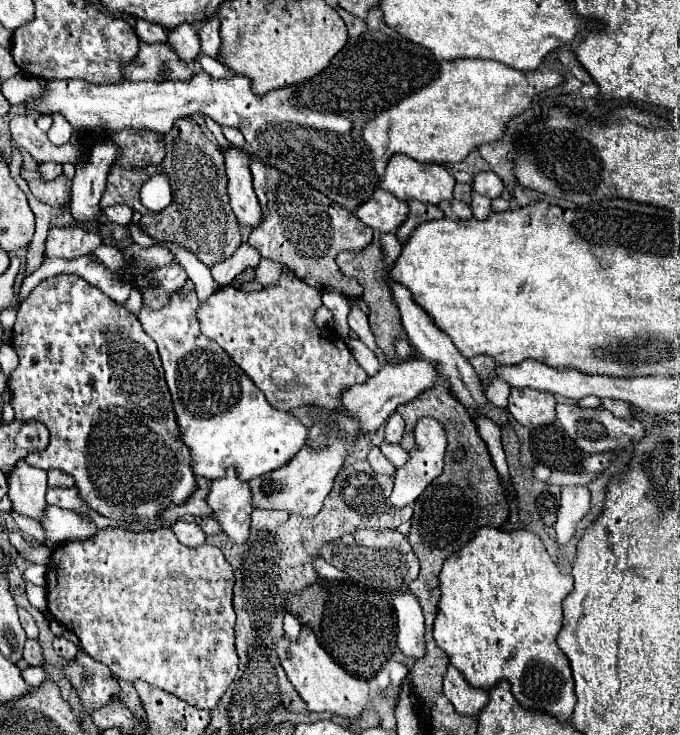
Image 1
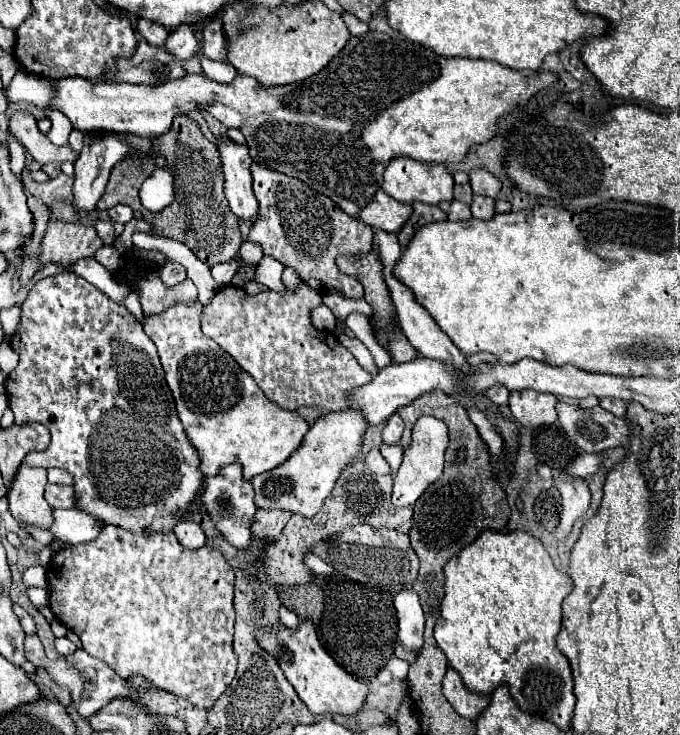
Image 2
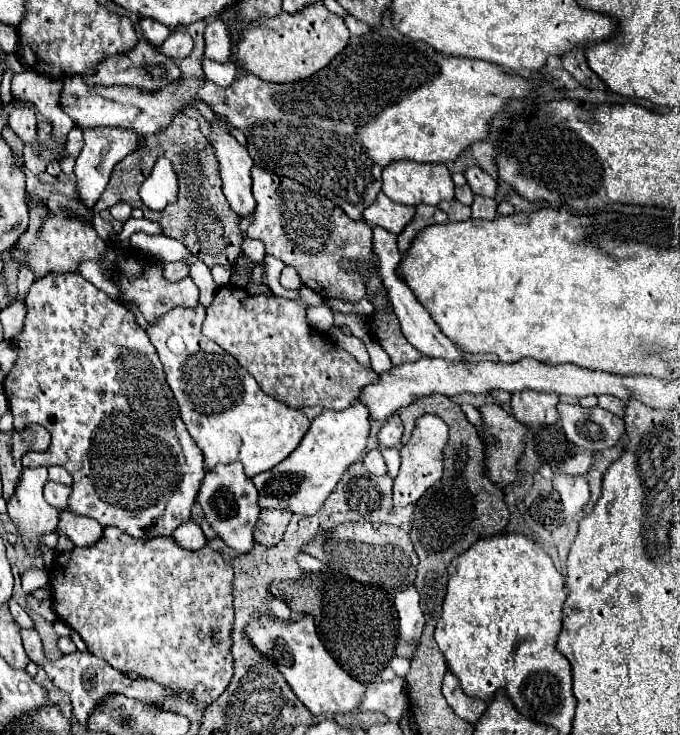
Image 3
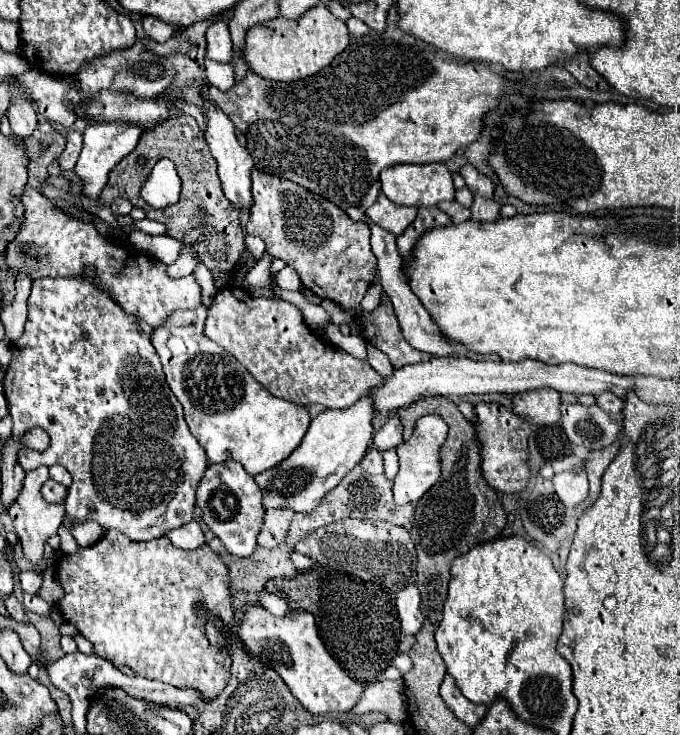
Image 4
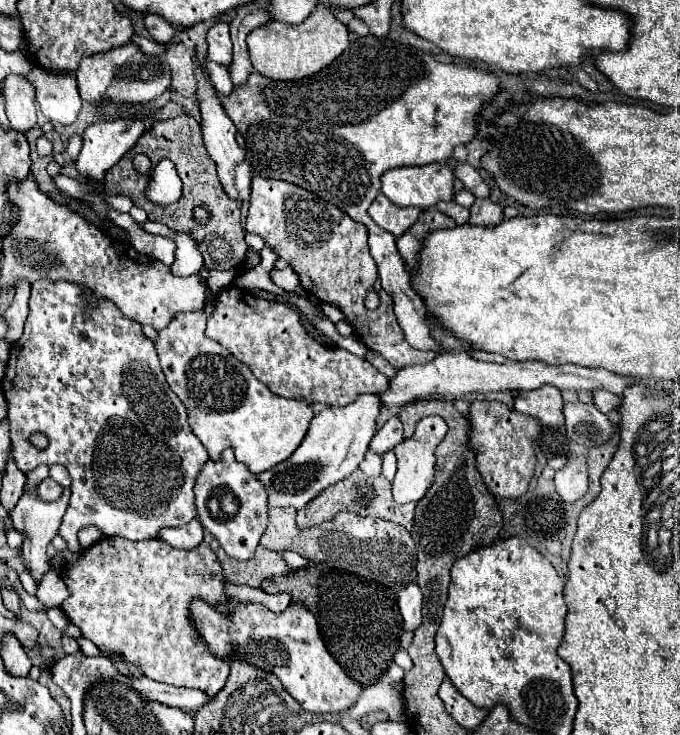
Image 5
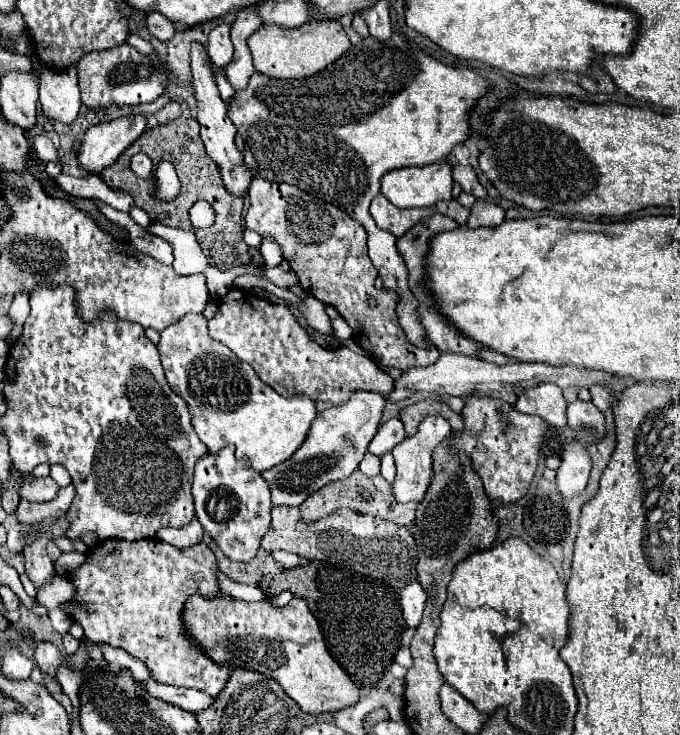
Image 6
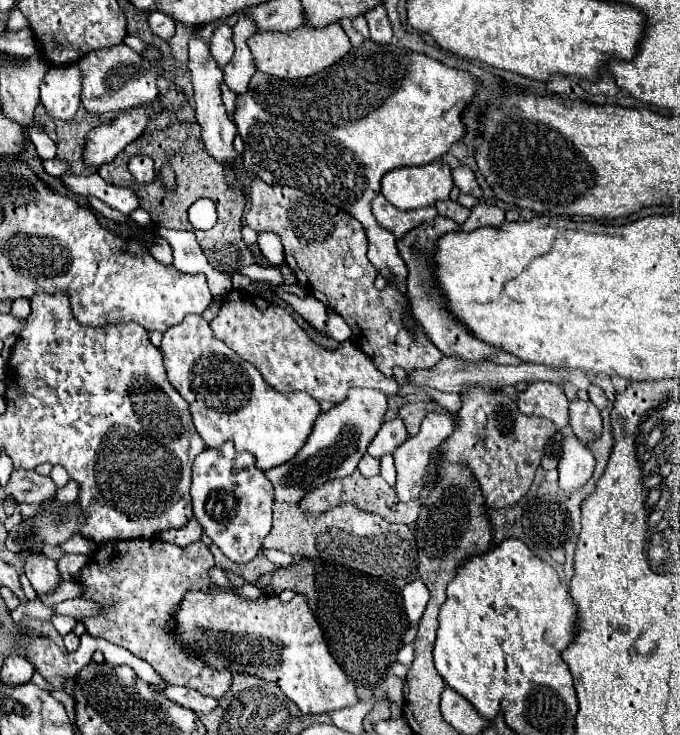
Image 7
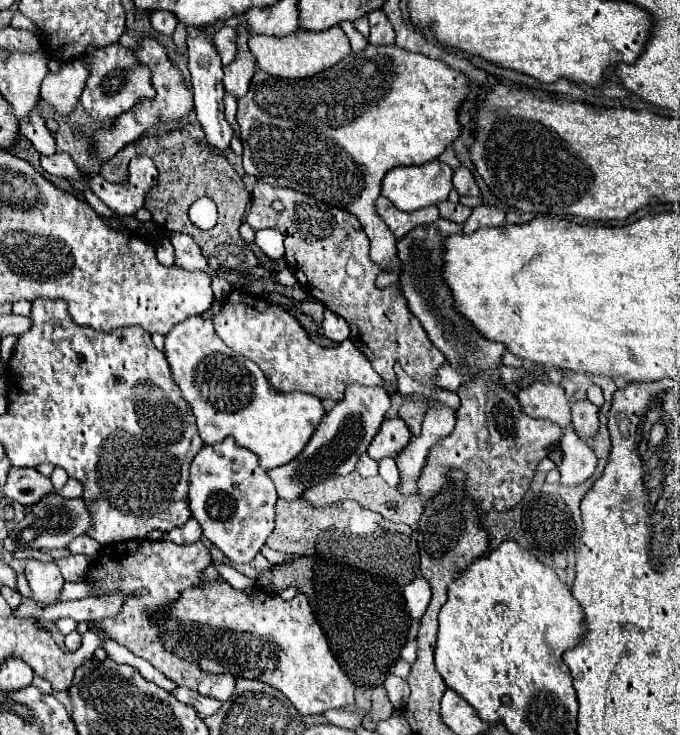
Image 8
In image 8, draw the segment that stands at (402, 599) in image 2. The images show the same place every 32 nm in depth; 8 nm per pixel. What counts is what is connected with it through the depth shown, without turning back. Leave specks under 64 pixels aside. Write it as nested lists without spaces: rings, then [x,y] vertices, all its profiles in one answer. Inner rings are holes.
[[[422,576],[404,586],[404,600],[406,600],[410,618],[418,620],[424,614],[428,602],[430,602],[430,596],[432,596],[432,592],[428,588],[428,582]]]

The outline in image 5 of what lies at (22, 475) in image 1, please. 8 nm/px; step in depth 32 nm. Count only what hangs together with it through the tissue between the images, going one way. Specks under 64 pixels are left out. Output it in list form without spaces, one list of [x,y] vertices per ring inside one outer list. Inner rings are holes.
[[[38,466],[36,470],[28,472],[26,474],[26,488],[24,488],[24,494],[20,496],[18,504],[12,508],[10,512],[10,518],[12,518],[12,524],[18,532],[22,532],[24,536],[24,542],[22,542],[22,556],[24,560],[28,562],[28,570],[30,574],[36,578],[36,580],[42,580],[42,576],[48,572],[50,564],[48,564],[48,558],[46,558],[46,546],[48,542],[58,534],[58,526],[62,522],[62,516],[66,512],[66,506],[68,506],[68,492],[70,488],[64,488],[64,496],[56,502],[42,502],[38,496],[36,496],[36,488],[42,480],[48,478],[48,466]]]

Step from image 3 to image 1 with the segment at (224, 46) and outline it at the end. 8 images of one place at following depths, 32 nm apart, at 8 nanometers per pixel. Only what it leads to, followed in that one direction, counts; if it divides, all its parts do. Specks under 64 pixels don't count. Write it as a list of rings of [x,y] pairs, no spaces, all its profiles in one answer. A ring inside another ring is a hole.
[[[216,16],[208,18],[200,30],[198,30],[198,38],[200,38],[200,46],[202,46],[202,52],[216,58],[216,52],[220,48],[220,22]]]

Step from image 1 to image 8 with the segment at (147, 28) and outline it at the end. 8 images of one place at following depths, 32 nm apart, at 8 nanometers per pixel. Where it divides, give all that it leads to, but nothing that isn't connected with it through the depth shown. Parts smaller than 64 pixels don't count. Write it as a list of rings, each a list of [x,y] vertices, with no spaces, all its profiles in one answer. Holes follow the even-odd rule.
[[[156,10],[150,14],[150,24],[152,28],[158,32],[158,34],[164,34],[164,36],[172,36],[174,34],[174,28],[176,28],[176,18],[168,12],[162,12],[162,10]]]

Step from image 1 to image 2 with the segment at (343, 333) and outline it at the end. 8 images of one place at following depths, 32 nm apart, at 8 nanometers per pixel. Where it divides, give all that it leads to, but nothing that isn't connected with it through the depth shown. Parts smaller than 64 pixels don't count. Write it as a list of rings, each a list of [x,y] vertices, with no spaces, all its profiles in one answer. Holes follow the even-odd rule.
[[[336,293],[323,296],[323,304],[330,308],[334,316],[340,320],[338,327],[344,333],[346,325],[343,320],[352,312],[360,312],[370,317],[372,315],[372,307],[361,298],[359,300],[346,299]]]

